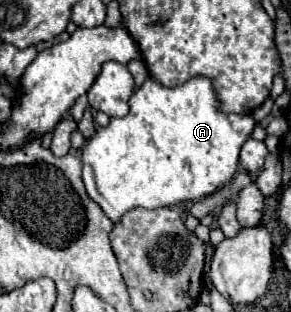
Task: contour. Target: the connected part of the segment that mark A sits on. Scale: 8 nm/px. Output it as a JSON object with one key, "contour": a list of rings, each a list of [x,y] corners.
{"contour":[[[147,76],[143,86],[133,92],[129,106],[131,110],[127,116],[111,118],[109,126],[97,128],[83,150],[83,182],[87,194],[101,206],[111,222],[119,222],[127,210],[137,206],[151,210],[213,194],[235,176],[241,146],[255,128],[255,118],[251,114],[227,114],[221,110],[223,104],[217,98],[213,80],[207,76],[193,76],[175,88],[165,88]]]}

